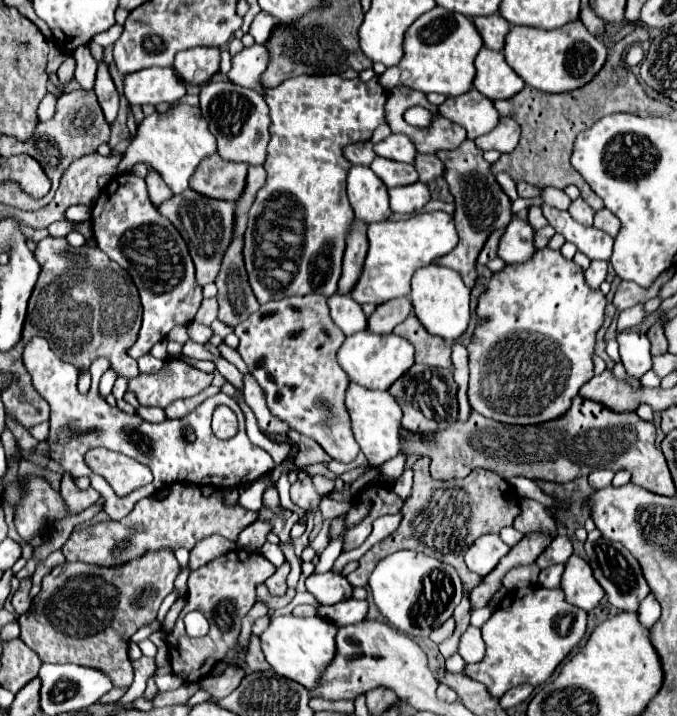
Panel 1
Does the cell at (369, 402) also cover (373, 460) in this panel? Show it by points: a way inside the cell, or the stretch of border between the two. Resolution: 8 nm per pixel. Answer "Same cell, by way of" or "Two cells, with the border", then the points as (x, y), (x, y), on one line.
Same cell, by way of (377, 428)

